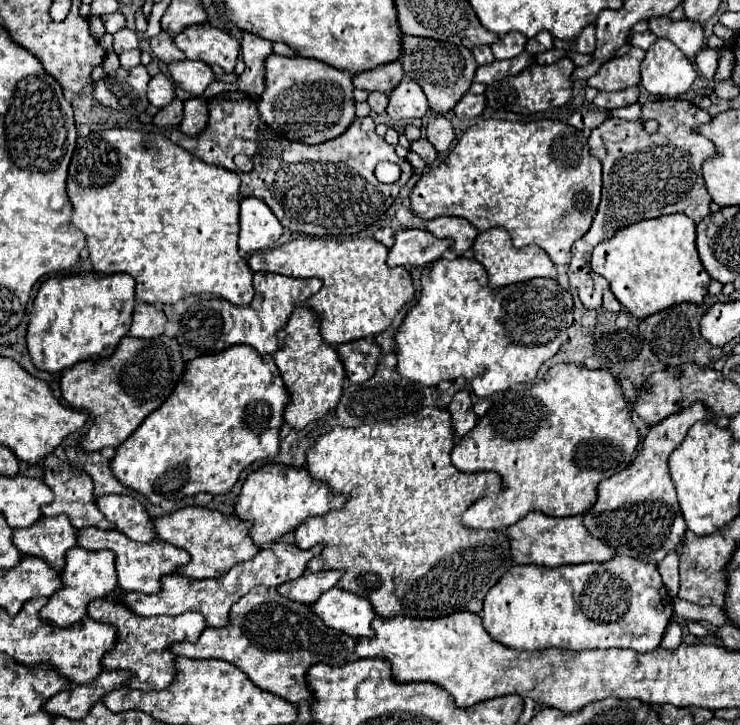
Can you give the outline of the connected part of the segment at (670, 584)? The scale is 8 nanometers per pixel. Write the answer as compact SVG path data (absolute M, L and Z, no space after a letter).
M670 551L660 563L658 563L658 571L662 575L662 581L670 593L670 597L676 597L678 593L678 553L676 551Z

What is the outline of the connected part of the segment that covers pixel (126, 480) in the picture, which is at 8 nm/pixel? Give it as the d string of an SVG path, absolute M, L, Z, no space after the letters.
M232 345L216 355L192 359L186 363L182 381L170 393L170 401L158 413L150 413L142 429L126 445L118 445L110 461L112 473L124 487L142 493L154 505L198 493L228 493L248 465L278 453L278 433L286 403L288 391L272 355L260 355L250 345Z

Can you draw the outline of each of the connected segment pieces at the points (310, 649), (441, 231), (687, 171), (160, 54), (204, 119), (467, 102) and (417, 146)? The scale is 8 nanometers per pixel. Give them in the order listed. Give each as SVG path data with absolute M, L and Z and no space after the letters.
M252 587L250 593L246 593L244 597L240 597L232 609L230 609L230 621L224 627L218 629L204 629L200 639L196 643L172 643L170 651L176 657L190 657L190 659L222 659L228 663L234 663L238 669L242 669L248 679L260 687L262 691L270 691L290 703L300 703L302 699L310 699L310 691L306 687L304 675L306 671L316 665L316 663L330 663L330 665L344 665L348 661L354 659L354 647L356 647L356 639L334 631L330 627L326 627L312 611L308 605L290 601L282 595L278 595L276 589L268 589L268 587Z
M440 217L440 219L428 221L426 229L440 239L450 237L454 241L452 251L458 257L462 257L474 245L474 239L478 235L478 231L472 223L468 223L466 219L458 219L458 217Z
M662 99L642 105L642 117L652 117L660 123L654 135L648 135L640 121L606 119L592 129L588 137L590 153L602 163L602 201L592 227L572 247L572 261L568 267L570 291L578 295L586 309L602 307L602 293L608 289L608 281L590 269L592 249L614 235L616 229L638 223L642 219L654 219L672 213L684 213L694 223L700 223L710 215L710 195L706 201L706 187L702 179L702 163L714 155L714 143L706 137L692 133L694 127L708 123L708 111L696 107L686 99Z
M162 31L158 37L152 37L150 39L150 47L152 47L152 53L158 57L158 59L162 59L164 63L174 63L174 61L181 61L185 59L185 55L174 45L174 41L172 41L172 37L166 33L166 31Z
M188 99L184 103L184 121L180 125L182 133L188 137L196 137L206 129L208 123L208 107L202 99Z
M466 93L462 97L462 101L458 101L458 105L454 107L454 115L458 119L474 119L482 113L486 105L486 99L484 95L472 95L472 93Z
M416 139L416 141L412 141L410 143L410 151L414 151L414 153L418 153L426 163L434 163L434 159L436 159L436 149L426 141L426 139Z

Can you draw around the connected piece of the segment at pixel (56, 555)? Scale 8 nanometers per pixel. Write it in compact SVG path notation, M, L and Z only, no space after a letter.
M66 515L40 517L32 527L14 529L12 541L20 553L40 557L52 569L62 571L64 553L76 545L76 529Z

